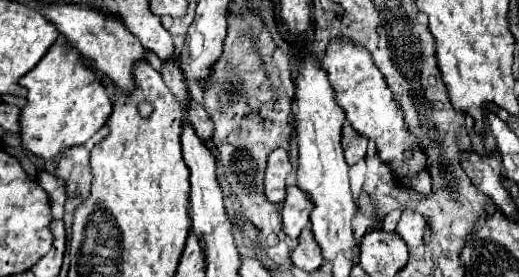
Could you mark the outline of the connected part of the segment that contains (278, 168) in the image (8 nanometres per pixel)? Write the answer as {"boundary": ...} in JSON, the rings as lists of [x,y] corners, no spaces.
{"boundary":[[[277,148],[269,154],[265,178],[263,178],[263,194],[269,202],[283,202],[285,198],[285,178],[291,172],[289,154],[283,148]]]}

